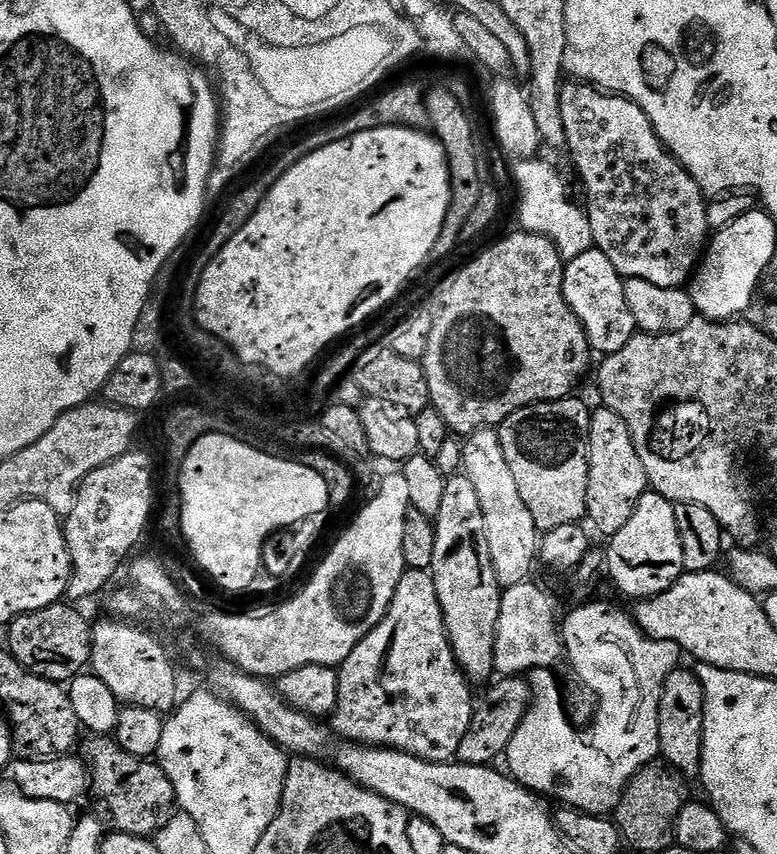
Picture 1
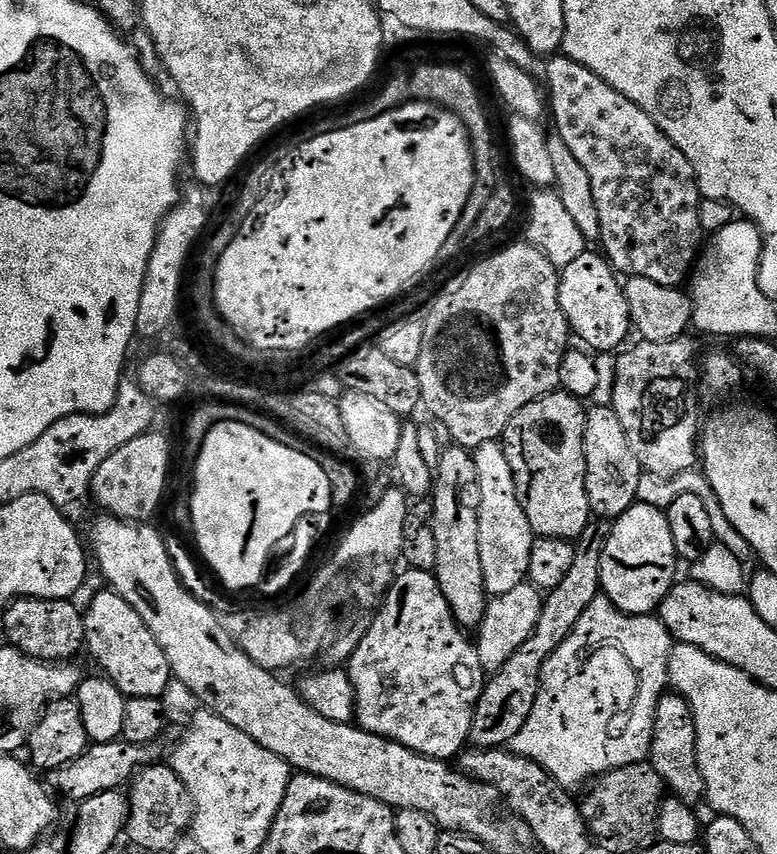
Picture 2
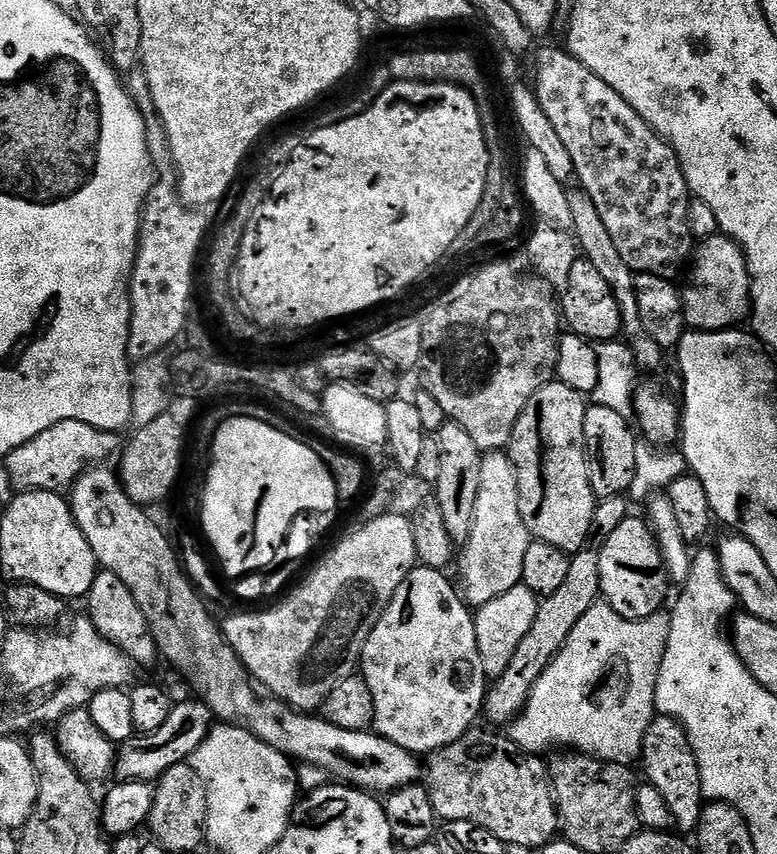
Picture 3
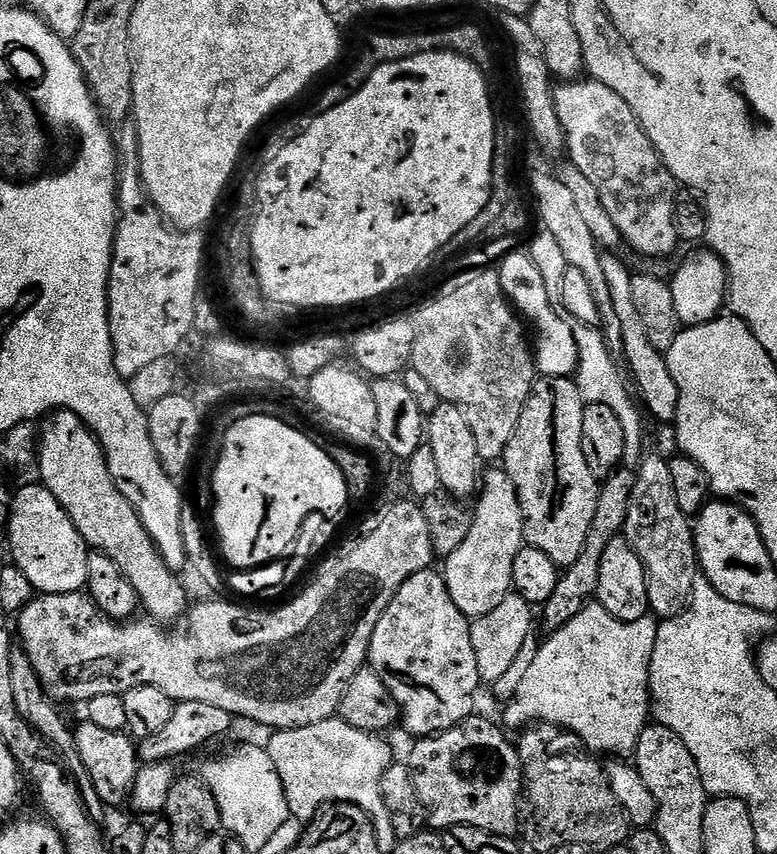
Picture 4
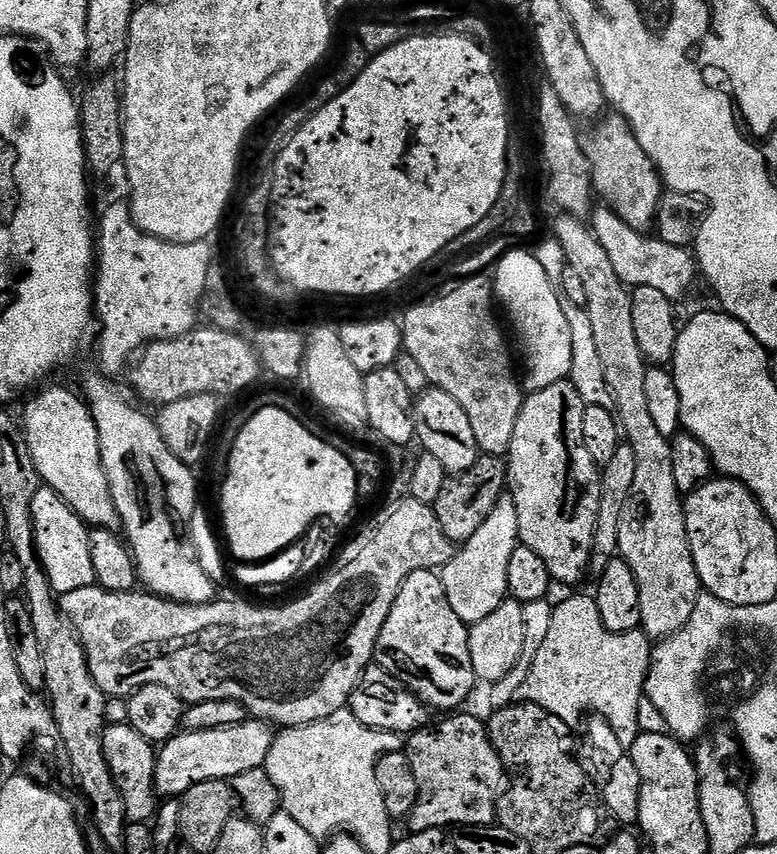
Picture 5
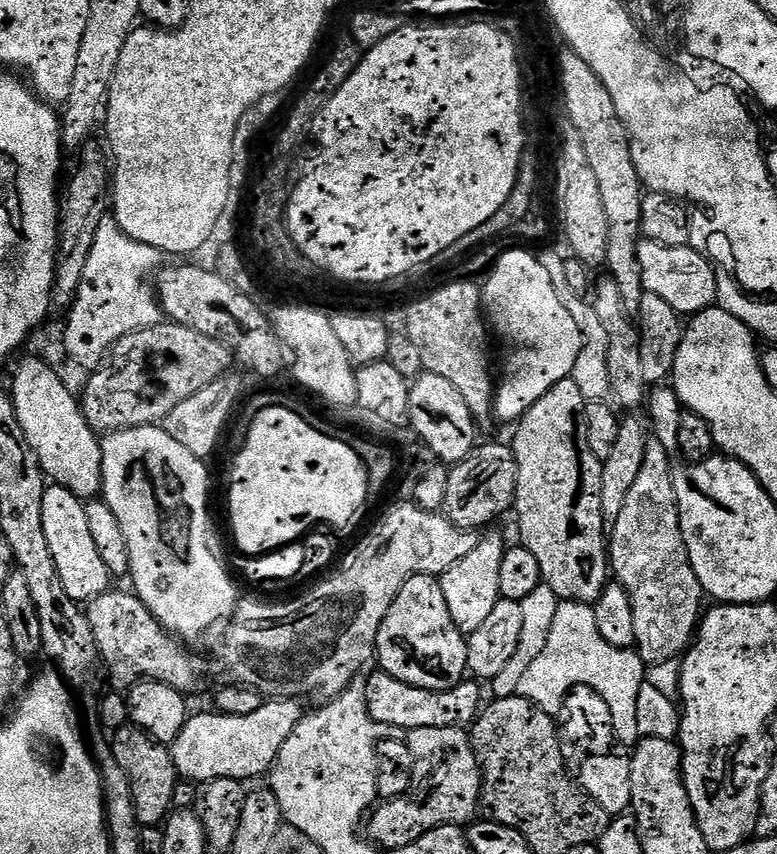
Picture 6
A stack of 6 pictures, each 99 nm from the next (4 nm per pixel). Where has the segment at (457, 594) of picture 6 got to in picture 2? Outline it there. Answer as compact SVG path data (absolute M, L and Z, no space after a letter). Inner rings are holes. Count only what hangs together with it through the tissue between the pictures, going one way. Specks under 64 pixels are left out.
M491 440L478 446L473 452L474 466L478 470L478 550L482 554L482 578L486 578L489 597L501 596L525 583L530 570L530 550L534 533L526 519L526 510L518 502L518 490L514 486L514 470L506 458L503 443Z

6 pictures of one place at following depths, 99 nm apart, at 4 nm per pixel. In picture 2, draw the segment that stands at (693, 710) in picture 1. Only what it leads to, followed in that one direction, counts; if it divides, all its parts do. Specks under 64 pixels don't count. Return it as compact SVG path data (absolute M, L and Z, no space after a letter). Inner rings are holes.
M665 691L654 710L650 763L654 770L658 770L671 795L693 806L705 799L704 779L698 766L698 734L694 726L694 714L677 692Z

